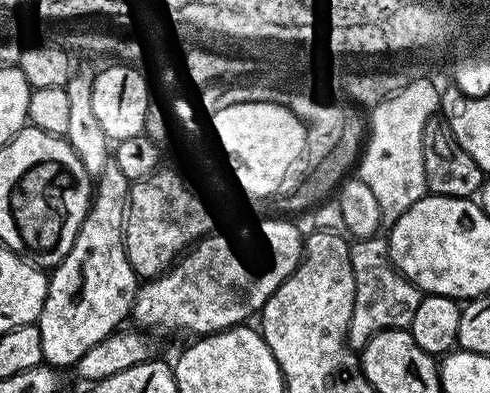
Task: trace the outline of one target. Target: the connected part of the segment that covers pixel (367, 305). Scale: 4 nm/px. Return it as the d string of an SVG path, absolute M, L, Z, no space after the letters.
M355 239L350 246L350 257L352 274L356 278L356 298L346 331L346 343L351 349L361 350L378 332L393 328L409 329L412 314L416 314L416 306L420 306L423 293L394 267L385 239Z

